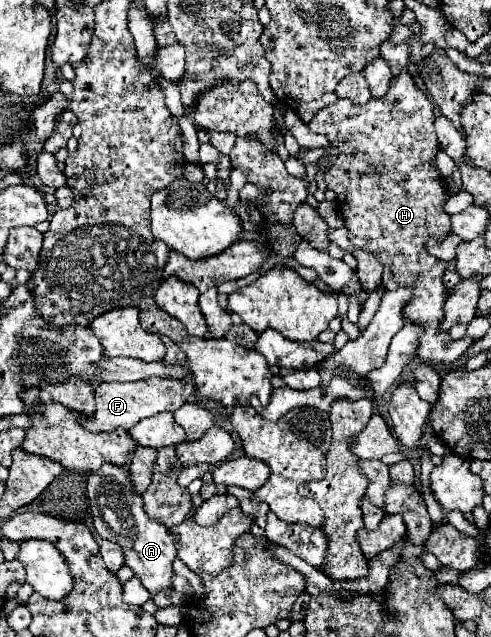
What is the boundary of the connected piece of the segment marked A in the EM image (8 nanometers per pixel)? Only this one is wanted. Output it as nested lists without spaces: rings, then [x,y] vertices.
[[[104,464],[96,474],[88,474],[88,498],[94,518],[94,528],[100,538],[116,542],[126,554],[126,566],[134,570],[150,594],[168,592],[172,586],[172,562],[176,558],[176,536],[154,518],[144,514],[144,500],[132,490],[132,480],[126,466]]]

